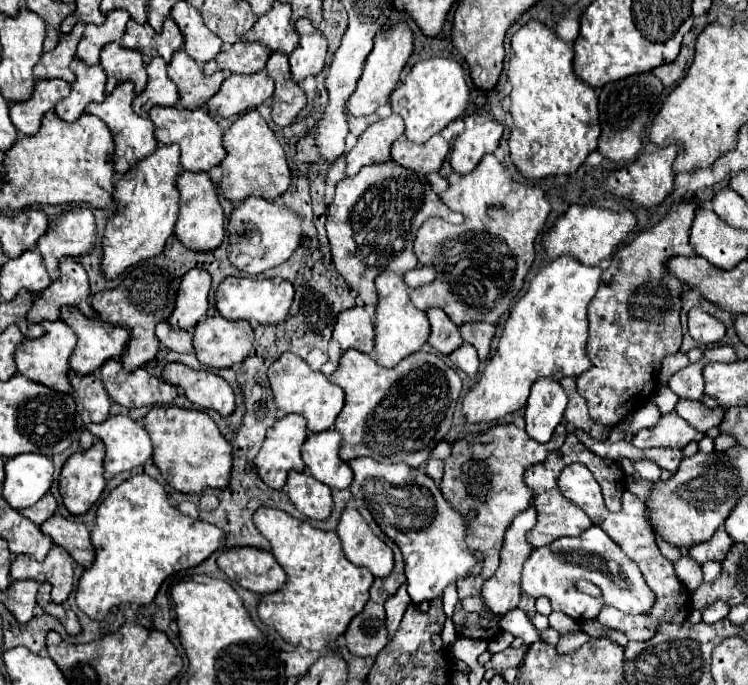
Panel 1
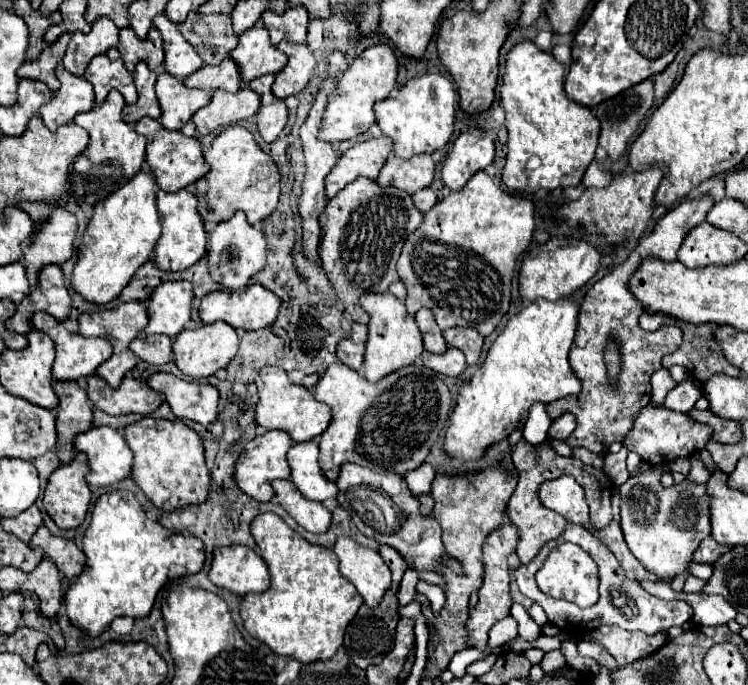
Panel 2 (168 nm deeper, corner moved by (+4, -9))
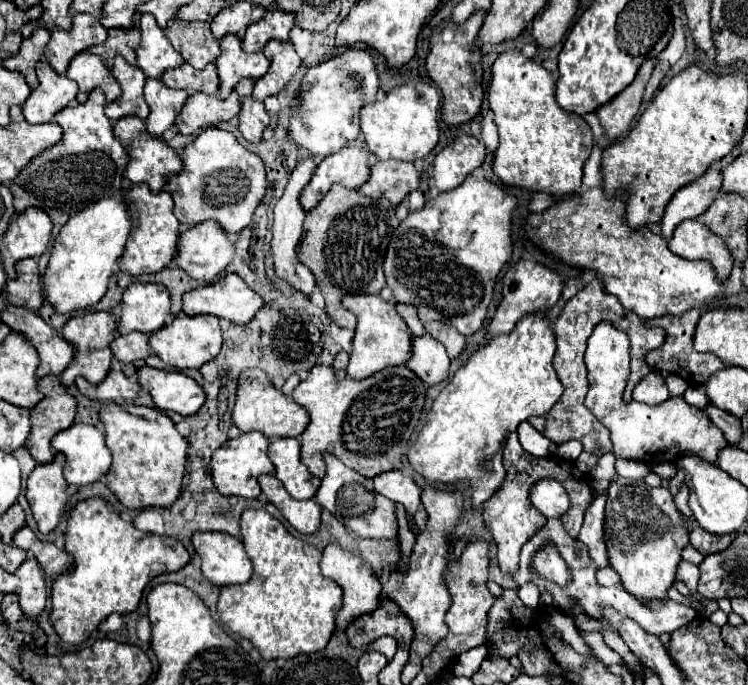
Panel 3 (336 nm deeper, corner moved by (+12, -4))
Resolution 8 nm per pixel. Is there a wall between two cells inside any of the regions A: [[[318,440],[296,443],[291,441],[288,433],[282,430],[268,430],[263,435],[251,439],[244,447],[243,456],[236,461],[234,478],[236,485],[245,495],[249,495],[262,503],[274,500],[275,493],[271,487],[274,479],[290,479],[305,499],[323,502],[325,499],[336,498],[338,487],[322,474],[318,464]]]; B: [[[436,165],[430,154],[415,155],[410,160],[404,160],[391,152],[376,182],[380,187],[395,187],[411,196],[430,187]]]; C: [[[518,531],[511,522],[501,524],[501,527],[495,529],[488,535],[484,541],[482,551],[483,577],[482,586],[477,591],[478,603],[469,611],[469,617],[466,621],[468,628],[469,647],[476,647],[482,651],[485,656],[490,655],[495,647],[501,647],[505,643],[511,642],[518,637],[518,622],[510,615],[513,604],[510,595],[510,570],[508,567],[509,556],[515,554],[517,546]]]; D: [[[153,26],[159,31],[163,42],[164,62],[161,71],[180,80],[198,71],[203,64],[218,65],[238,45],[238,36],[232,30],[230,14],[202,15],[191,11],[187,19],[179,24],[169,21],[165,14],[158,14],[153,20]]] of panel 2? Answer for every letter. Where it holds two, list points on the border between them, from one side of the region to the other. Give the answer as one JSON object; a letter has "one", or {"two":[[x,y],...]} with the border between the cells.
{"A":{"two":[[293,442],[285,455],[290,478]]},"B":"one","C":{"two":[[508,614],[497,621],[488,631],[488,643],[484,651]]},"D":{"two":[[179,24],[179,32],[203,63]]}}

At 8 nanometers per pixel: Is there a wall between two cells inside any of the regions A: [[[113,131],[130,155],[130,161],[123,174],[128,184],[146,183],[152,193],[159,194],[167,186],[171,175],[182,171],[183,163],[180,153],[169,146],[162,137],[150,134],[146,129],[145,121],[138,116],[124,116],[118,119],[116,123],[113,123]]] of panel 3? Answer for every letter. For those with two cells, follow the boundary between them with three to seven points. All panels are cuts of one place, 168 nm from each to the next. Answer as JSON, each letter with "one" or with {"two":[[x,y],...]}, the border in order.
{"A":"one"}

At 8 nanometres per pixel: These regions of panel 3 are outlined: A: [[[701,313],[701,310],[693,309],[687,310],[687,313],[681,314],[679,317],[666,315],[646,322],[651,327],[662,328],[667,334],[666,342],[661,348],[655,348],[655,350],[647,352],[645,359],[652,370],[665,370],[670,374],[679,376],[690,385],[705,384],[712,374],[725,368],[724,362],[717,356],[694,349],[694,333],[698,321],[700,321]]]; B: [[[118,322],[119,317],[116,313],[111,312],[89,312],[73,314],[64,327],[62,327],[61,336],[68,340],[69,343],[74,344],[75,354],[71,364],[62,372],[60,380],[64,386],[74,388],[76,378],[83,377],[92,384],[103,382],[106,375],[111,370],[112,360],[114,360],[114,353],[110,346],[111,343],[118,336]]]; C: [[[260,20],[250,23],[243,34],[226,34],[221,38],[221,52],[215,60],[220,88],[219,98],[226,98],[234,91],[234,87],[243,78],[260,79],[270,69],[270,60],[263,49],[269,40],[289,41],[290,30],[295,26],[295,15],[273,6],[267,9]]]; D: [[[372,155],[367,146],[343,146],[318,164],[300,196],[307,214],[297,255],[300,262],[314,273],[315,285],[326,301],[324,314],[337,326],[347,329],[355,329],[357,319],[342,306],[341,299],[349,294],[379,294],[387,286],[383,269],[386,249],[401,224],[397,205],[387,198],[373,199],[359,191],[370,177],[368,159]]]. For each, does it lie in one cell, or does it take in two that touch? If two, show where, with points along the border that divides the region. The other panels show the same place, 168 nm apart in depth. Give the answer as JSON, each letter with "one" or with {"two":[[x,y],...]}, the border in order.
{"A":"one","B":"one","C":{"two":[[242,34],[241,45],[245,51],[262,51]]},"D":{"two":[[358,189],[335,183],[321,200],[307,211]]}}

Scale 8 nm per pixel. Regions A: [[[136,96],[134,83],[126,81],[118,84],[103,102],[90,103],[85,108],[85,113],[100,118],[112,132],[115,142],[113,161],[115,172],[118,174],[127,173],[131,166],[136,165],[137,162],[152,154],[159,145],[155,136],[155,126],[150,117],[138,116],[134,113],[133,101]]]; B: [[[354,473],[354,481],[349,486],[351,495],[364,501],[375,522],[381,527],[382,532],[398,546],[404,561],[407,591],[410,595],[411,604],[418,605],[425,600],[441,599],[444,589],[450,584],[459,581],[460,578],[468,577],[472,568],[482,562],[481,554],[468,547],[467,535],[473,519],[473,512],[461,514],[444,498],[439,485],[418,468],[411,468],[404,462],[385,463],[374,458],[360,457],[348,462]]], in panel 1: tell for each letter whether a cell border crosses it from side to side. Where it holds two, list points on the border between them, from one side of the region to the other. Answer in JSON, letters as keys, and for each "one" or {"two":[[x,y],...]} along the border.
{"A":"one","B":"one"}

